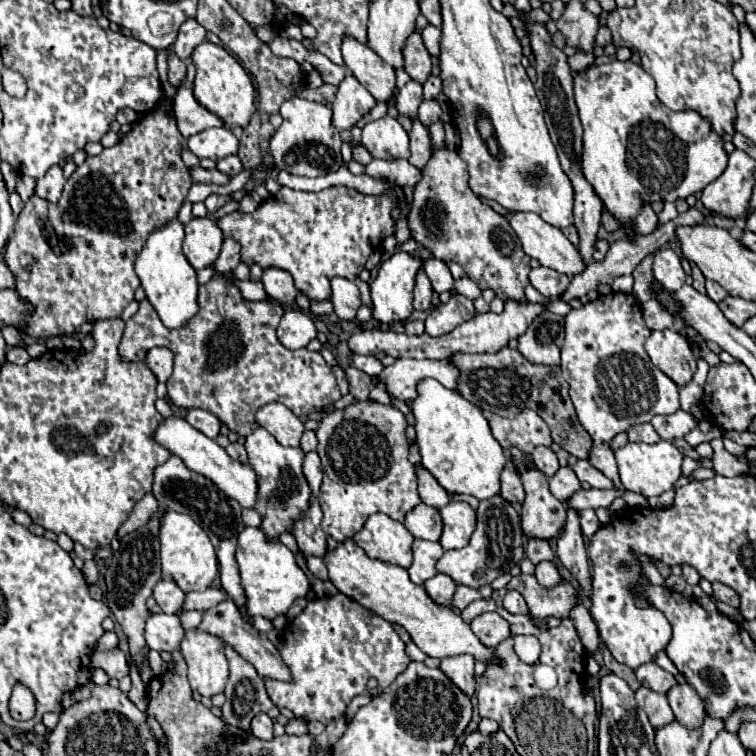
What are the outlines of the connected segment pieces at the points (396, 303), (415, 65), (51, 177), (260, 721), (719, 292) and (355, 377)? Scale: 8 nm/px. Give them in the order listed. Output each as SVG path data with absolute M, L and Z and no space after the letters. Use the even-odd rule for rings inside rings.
M399 250L379 266L377 278L369 284L375 320L379 320L381 324L391 324L395 320L407 320L411 316L415 276L421 268L423 268L423 260L415 260L415 256L407 256L407 252L399 252Z
M419 30L409 36L403 48L403 58L405 58L405 72L417 82L425 82L427 76L431 74L431 56L423 46Z
M51 166L47 170L47 174L37 180L35 194L39 198L49 200L49 202L57 202L59 196L61 196L61 192L63 192L63 184L65 184L65 176L63 176L61 166Z
M267 714L255 716L255 720L251 720L251 732L257 738L263 738L263 740L273 738L273 722L271 722L271 718Z
M707 280L707 296L713 300L713 302L721 302L721 300L725 300L725 296L727 296L727 290L725 288L721 288L717 282L713 282L713 280Z
M351 366L345 370L345 376L349 382L349 392L353 396L353 402L369 400L369 392L373 390L373 380L365 372L359 372L357 368Z

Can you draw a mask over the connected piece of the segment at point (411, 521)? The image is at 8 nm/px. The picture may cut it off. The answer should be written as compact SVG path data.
M417 504L411 512L407 512L403 524L415 538L423 538L423 540L431 540L431 542L439 540L441 528L443 528L439 510L427 506L427 504Z

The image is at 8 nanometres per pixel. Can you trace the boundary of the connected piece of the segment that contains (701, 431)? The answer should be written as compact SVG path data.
M703 420L703 422L697 424L695 430L691 430L691 432L685 436L685 440L687 440L689 446L695 448L697 444L701 444L701 442L711 442L713 438L719 438L719 436L723 436L723 432L719 430L719 426L713 424L713 422L709 422L709 420Z

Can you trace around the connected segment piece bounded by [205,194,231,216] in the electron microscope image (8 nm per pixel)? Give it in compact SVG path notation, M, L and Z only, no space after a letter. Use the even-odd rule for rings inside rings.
M211 194L207 200L205 200L205 206L207 206L207 210L209 210L209 216L211 214L215 214L225 202L229 202L231 200L231 196L217 196L217 194Z

